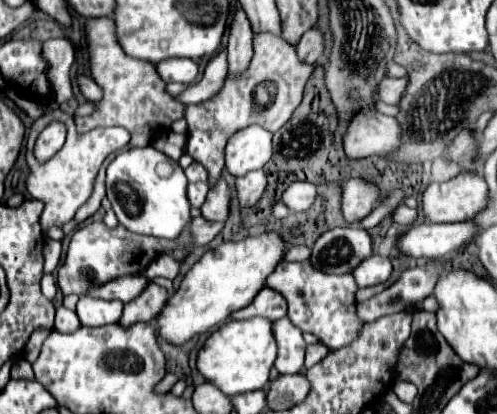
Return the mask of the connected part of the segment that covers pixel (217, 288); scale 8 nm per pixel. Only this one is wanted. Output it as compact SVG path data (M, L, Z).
M261 232L257 236L247 236L239 242L223 242L213 250L207 250L203 258L185 274L179 290L169 298L167 308L157 318L157 328L161 336L181 346L195 334L213 330L217 324L225 322L231 312L241 310L251 304L255 294L265 286L265 278L283 260L287 244L279 232Z

